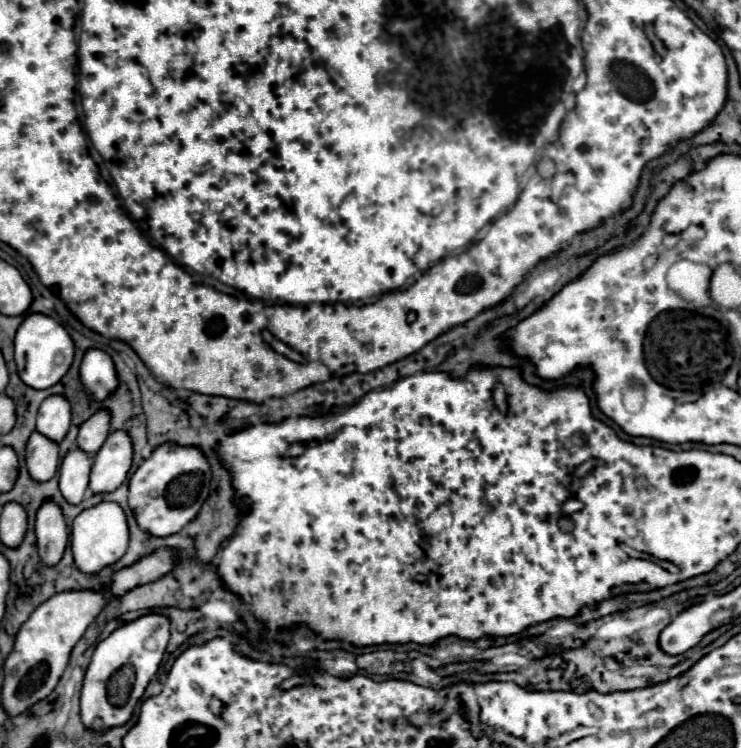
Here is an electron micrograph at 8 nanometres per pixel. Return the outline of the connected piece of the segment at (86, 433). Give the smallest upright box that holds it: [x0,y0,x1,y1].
[78,410,112,454]

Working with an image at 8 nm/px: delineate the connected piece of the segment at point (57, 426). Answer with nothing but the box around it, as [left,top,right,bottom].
[36,394,70,442]

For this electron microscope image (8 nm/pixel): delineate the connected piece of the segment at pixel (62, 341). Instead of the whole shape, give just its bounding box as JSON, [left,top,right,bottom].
[14,314,74,390]

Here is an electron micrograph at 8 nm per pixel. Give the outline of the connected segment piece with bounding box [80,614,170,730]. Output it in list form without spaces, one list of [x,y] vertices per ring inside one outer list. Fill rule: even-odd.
[[[146,614],[140,616],[120,628],[116,628],[108,638],[104,638],[90,660],[90,666],[86,670],[86,678],[84,678],[84,686],[82,686],[82,694],[80,694],[80,714],[82,714],[82,722],[84,724],[92,724],[92,730],[106,730],[110,726],[122,726],[134,712],[136,702],[140,700],[140,696],[144,694],[148,682],[152,680],[152,676],[158,672],[160,660],[164,656],[164,650],[168,646],[170,640],[170,624],[168,618],[164,614]],[[124,664],[132,664],[136,670],[136,680],[134,680],[134,688],[130,692],[130,698],[124,706],[114,706],[108,700],[108,692],[106,692],[106,684],[108,678],[112,676],[114,670],[118,670]]]

